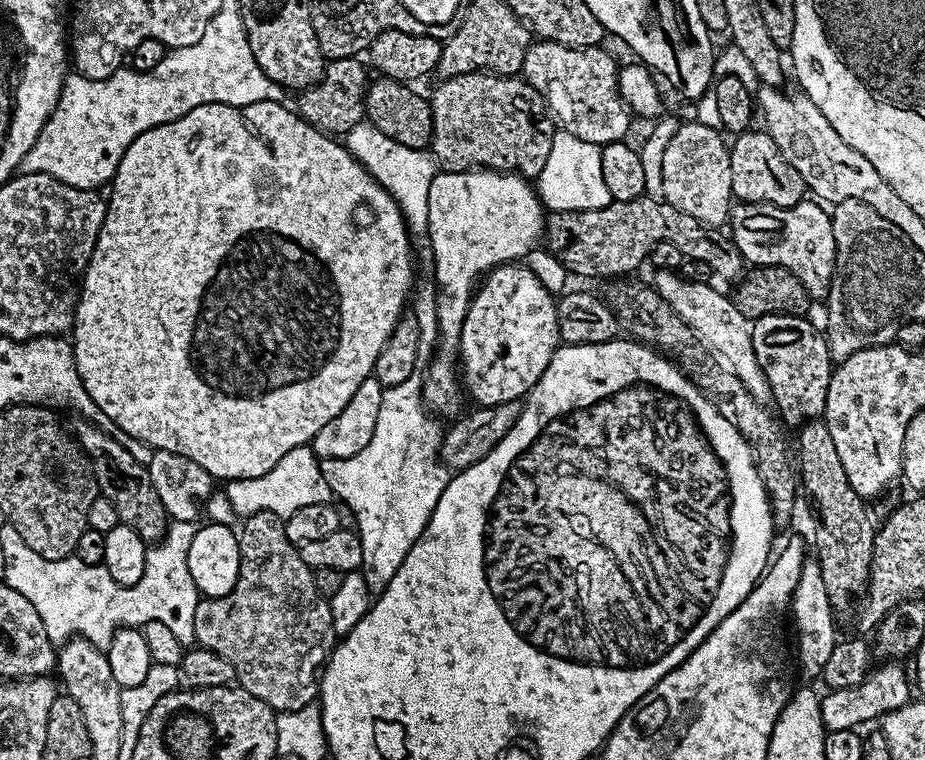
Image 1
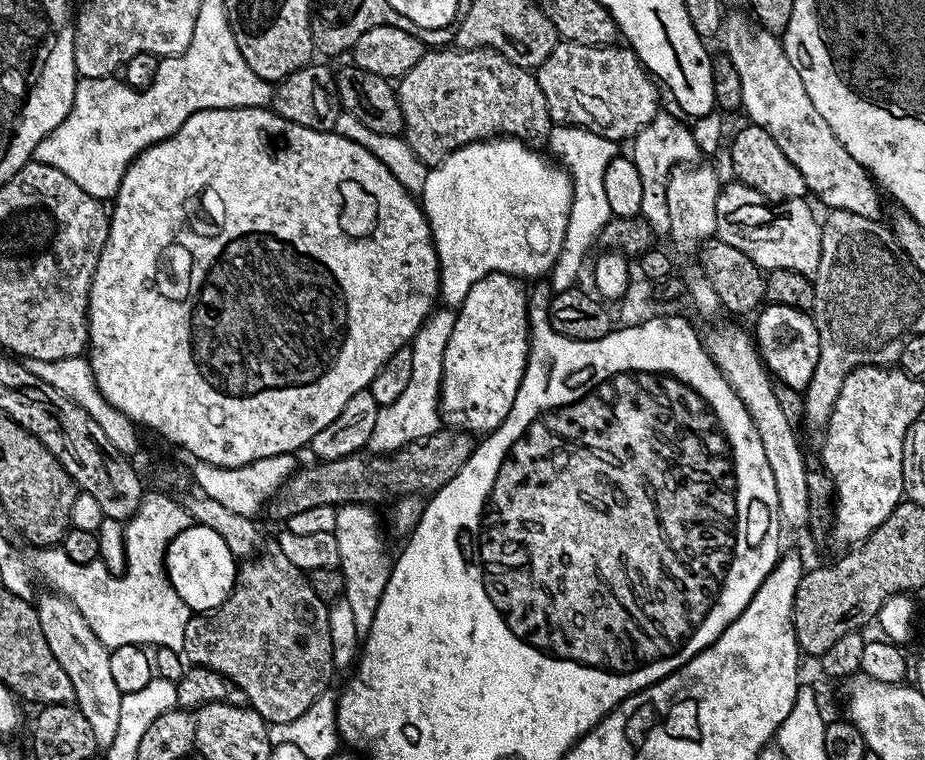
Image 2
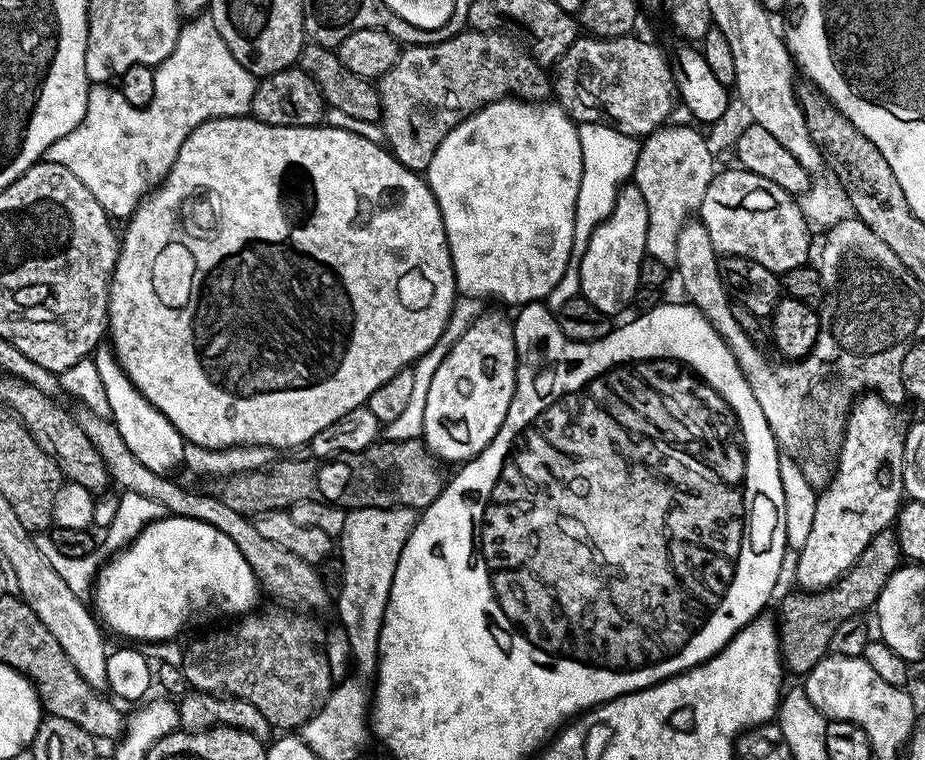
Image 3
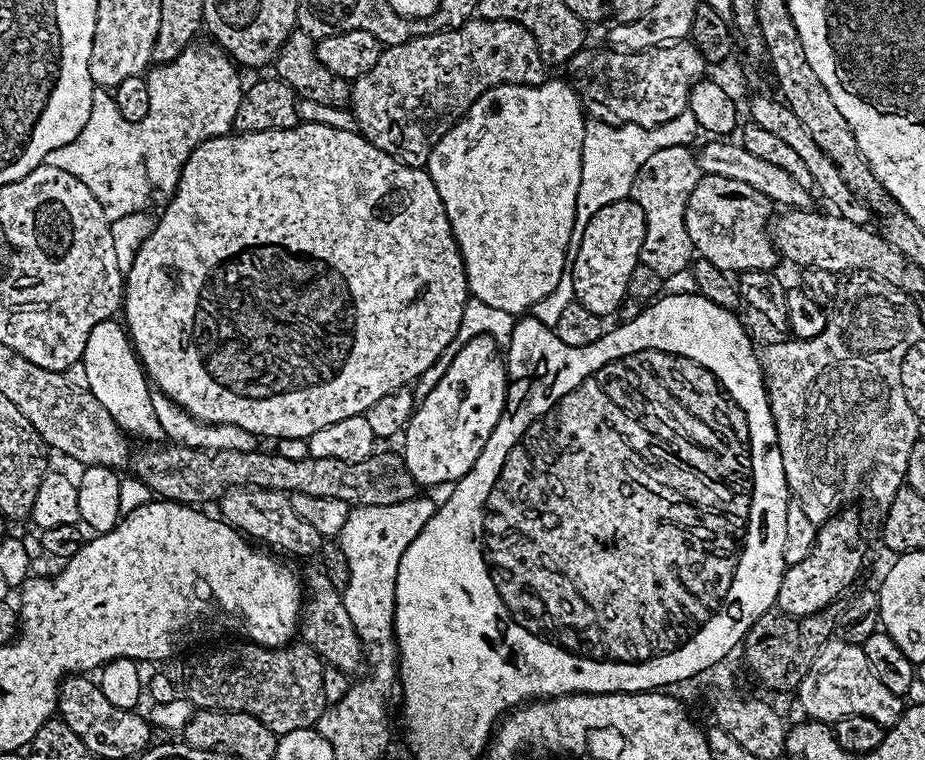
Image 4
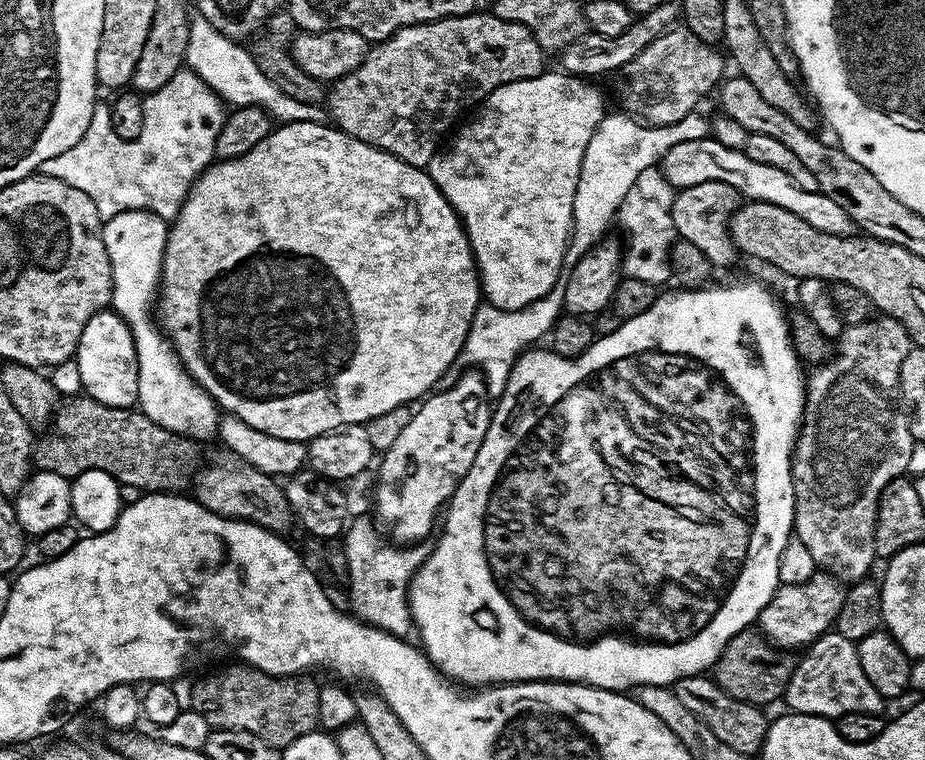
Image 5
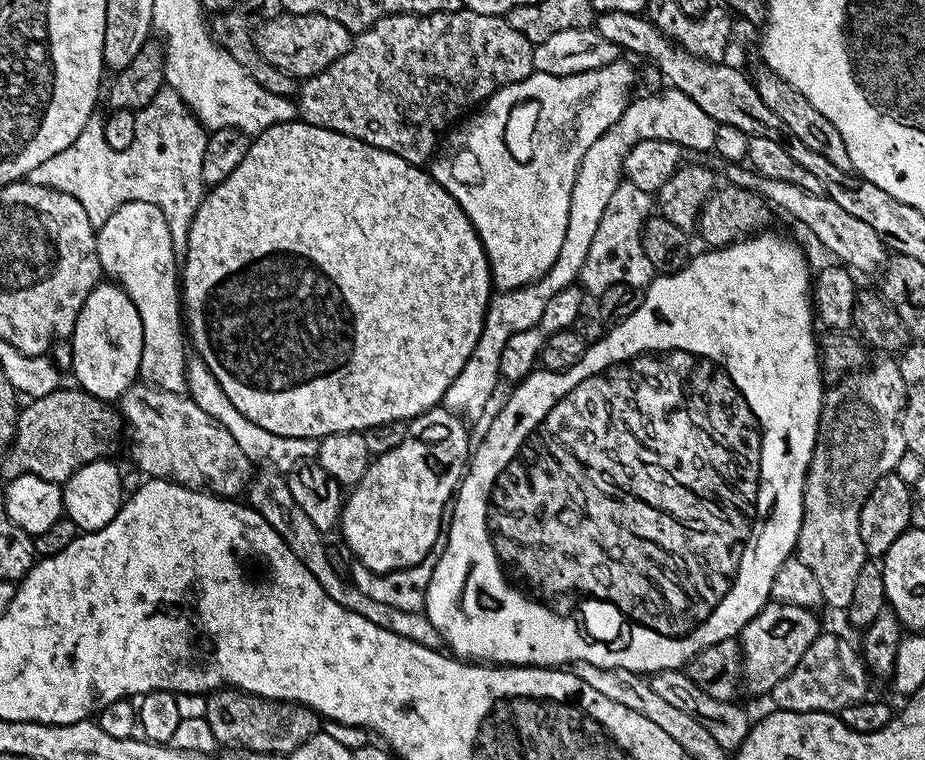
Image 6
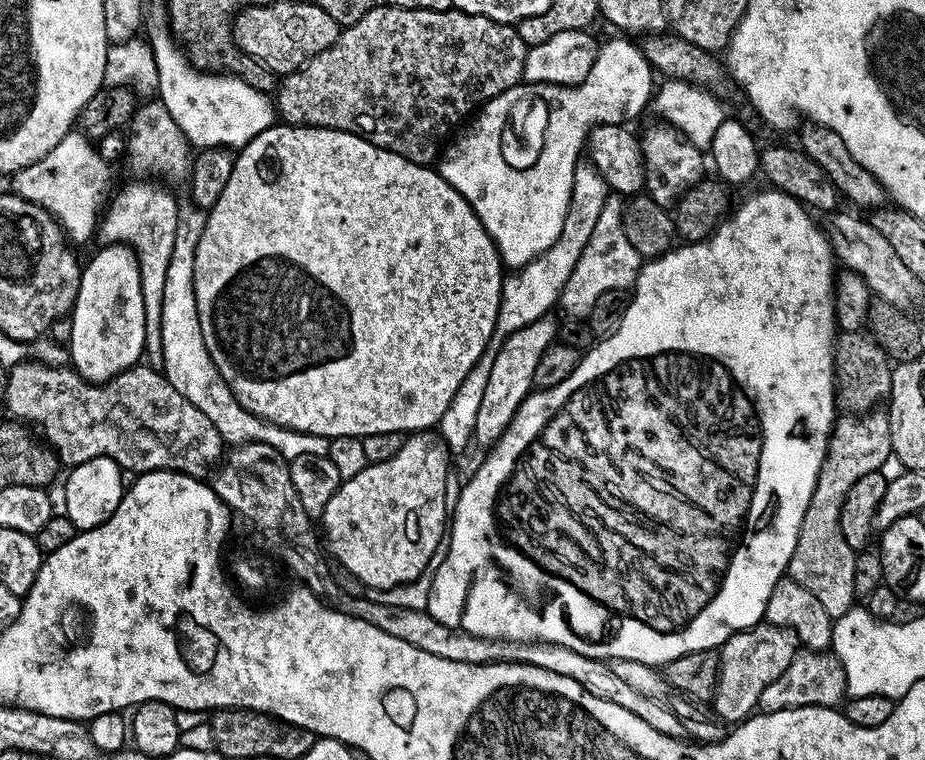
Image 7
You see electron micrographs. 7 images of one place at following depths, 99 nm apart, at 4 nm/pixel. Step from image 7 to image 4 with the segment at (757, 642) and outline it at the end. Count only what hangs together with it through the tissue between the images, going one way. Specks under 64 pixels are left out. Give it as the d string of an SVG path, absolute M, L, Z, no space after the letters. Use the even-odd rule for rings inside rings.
M844 510L832 517L831 520L819 525L816 541L806 554L806 558L797 564L789 564L785 567L784 577L778 586L778 598L775 607L784 612L787 616L809 616L815 612L822 611L823 608L833 607L836 599L851 586L856 580L856 575L860 572L860 567L864 564L864 540L860 537L860 520L854 513Z

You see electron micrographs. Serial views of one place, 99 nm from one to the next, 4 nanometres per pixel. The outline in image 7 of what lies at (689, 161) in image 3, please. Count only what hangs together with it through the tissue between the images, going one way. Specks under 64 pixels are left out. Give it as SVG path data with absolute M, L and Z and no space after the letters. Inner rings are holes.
M610 194L605 198L602 214L598 214L598 223L590 233L590 242L586 242L586 250L582 250L582 258L578 258L578 266L570 274L564 287L562 308L572 316L587 317L588 312L598 302L606 290L615 288L631 289L640 275L642 257L634 246L630 246L625 228L626 200L619 194Z

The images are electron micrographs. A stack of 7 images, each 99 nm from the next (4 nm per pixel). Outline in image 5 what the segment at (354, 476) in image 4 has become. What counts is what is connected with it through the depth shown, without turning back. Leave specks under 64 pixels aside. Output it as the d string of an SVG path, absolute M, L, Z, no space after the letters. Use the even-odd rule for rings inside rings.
M79 395L57 407L49 432L35 441L34 464L39 471L74 478L86 470L106 470L121 486L134 486L144 494L180 494L193 483L197 464L191 439L158 426L135 407L106 406L93 396Z

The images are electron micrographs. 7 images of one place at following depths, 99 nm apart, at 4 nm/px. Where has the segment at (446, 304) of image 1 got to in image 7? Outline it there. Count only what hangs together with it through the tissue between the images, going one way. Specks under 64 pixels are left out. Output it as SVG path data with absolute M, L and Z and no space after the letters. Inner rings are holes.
M612 40L597 51L590 74L586 74L580 84L515 84L483 105L471 121L473 124L452 145L449 143L443 149L438 160L441 178L458 190L458 194L462 194L464 201L476 211L476 217L490 234L501 261L507 267L509 264L512 270L519 270L554 246L562 234L562 222L566 222L572 183L576 181L578 171L576 159L580 152L582 156L585 151L592 129L600 124L623 125L628 122L624 120L634 119L647 104L649 107L654 96L652 76L652 65L635 43Z

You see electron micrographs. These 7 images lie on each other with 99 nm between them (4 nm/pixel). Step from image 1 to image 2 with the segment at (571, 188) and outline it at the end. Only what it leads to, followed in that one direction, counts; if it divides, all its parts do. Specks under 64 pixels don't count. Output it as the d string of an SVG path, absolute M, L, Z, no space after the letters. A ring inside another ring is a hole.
M561 124L553 127L549 132L546 141L547 147L552 147L551 155L553 157L561 156L563 167L572 178L572 205L568 211L568 225L566 226L566 238L564 239L564 251L560 253L560 258L550 273L553 289L556 292L564 292L566 289L573 287L580 276L580 267L584 264L584 255L592 248L592 243L597 243L598 237L603 233L608 221L613 219L610 210L610 202L606 202L606 166L618 155L617 141L606 138L602 134L594 134L585 128L578 128L574 124Z

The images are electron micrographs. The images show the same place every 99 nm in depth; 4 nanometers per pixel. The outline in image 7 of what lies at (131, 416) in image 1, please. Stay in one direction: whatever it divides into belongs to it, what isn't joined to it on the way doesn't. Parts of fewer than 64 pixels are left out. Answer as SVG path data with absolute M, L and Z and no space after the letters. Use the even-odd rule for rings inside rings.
M277 122L239 149L236 165L230 174L230 182L226 182L226 190L222 190L218 202L214 202L214 206L207 209L206 216L208 216L208 221L205 222L204 229L199 229L196 253L194 254L194 298L198 306L198 322L202 326L202 338L206 342L206 350L210 354L210 358L214 358L218 374L222 374L222 378L230 386L234 398L246 411L252 412L268 421L269 424L276 424L280 428L291 428L294 432L306 432L309 436L325 438L338 436L367 438L370 434L382 434L383 432L416 434L421 430L431 429L428 428L431 424L432 427L439 425L440 419L444 417L454 398L454 394L458 394L458 386L462 386L466 374L470 374L470 370L478 362L478 358L490 342L492 332L496 328L496 319L500 313L500 290L504 286L505 277L500 276L502 261L496 250L496 244L482 226L480 219L476 217L476 211L464 201L462 194L458 194L458 190L451 188L441 178L435 167L415 164L390 150L374 146L369 140L363 140L361 136L345 133L342 130Z

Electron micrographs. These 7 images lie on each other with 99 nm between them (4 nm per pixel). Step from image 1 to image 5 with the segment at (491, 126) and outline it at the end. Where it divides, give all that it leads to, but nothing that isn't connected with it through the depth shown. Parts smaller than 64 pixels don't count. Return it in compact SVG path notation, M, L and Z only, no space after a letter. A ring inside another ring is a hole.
M477 10L470 13L469 16L451 16L445 20L435 20L429 24L406 26L405 28L399 28L399 30L396 31L394 35L388 37L388 39L373 43L371 47L369 47L368 57L358 66L358 70L346 74L341 80L335 81L335 83L327 89L326 105L328 104L328 112L332 115L331 123L339 128L340 131L345 132L347 136L353 136L362 142L366 142L370 146L380 148L383 152L388 152L390 155L396 156L402 162L413 164L415 168L427 169L428 164L432 161L433 154L438 151L442 141L445 139L444 131L446 131L448 127L451 129L453 125L461 119L459 116L462 115L471 104L473 104L473 106L479 105L496 88L501 88L504 84L518 82L519 80L529 80L535 76L542 75L546 70L546 64L544 64L546 53L543 48L538 46L534 34L530 34L530 30L526 26L515 24L514 22L506 22L502 18L489 14L487 11L484 12L483 10Z

